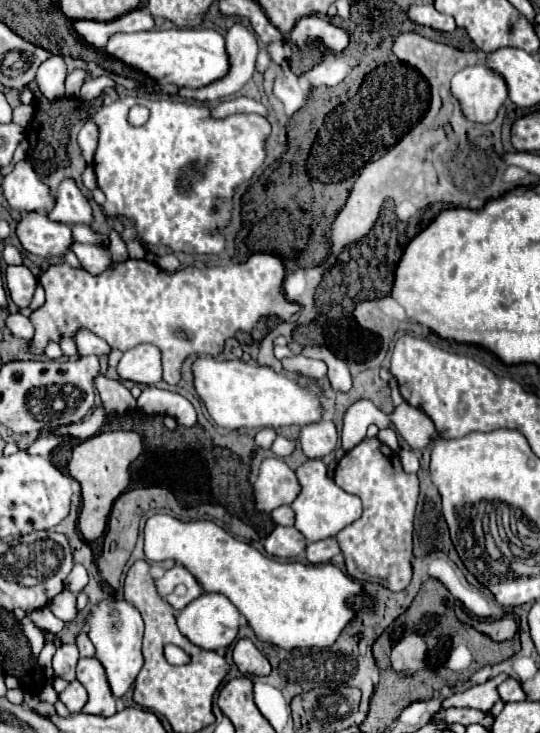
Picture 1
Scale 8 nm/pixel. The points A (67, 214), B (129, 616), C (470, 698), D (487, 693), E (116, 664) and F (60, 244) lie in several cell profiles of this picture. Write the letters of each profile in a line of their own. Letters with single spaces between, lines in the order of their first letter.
A
B E
C D
F

